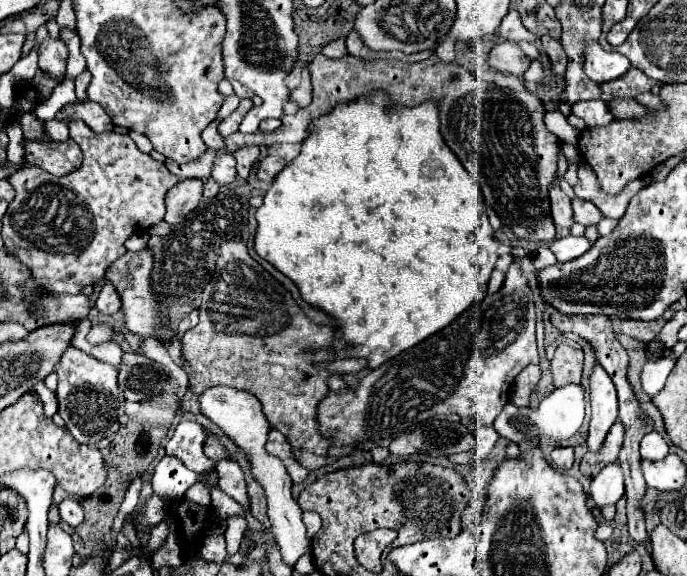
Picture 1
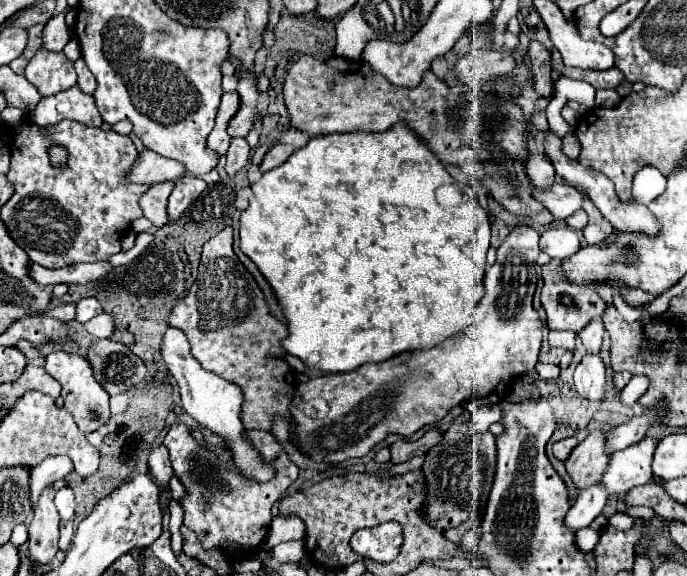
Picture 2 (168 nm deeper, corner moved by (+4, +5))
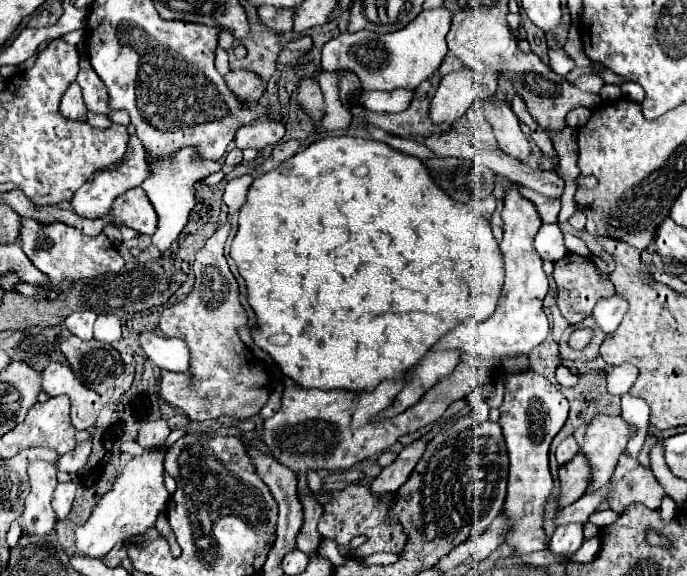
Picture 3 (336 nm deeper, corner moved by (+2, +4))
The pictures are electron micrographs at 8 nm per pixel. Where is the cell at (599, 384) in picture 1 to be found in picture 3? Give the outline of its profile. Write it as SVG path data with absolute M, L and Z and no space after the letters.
M613 295L613 297L601 299L597 303L597 307L593 309L593 317L595 317L599 329L605 335L609 335L619 327L621 319L625 315L625 309L627 309L627 301L623 297L619 297L619 295Z

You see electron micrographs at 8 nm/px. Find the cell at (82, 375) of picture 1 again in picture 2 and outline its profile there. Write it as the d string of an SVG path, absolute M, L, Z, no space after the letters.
M53 352L45 360L47 360L45 372L61 384L61 396L65 400L65 408L73 414L73 420L79 426L79 430L83 434L89 434L99 426L103 426L109 420L109 394L93 378L91 364L83 356L67 354L67 352Z

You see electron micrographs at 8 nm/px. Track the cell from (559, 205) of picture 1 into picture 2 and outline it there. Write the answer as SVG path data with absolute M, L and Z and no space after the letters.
M527 148L527 176L539 188L547 188L555 182L555 168L545 154L537 154Z

